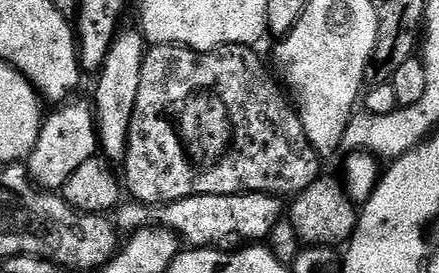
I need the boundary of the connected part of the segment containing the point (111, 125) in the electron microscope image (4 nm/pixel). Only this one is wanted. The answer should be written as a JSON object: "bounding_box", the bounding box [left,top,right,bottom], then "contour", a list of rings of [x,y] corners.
{"bounding_box":[93,26,145,166],"contour":[[[135,26],[126,28],[115,33],[115,40],[109,46],[105,62],[97,73],[99,81],[95,84],[95,100],[93,99],[99,147],[102,155],[115,166],[122,165],[127,158],[129,130],[133,122],[133,110],[137,106],[137,90],[141,90],[141,66],[145,55],[142,31]]]}

